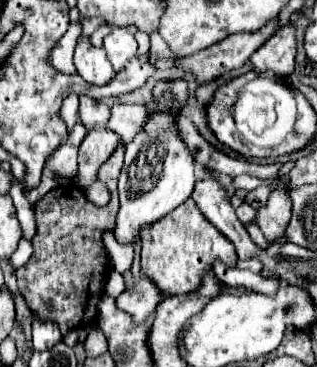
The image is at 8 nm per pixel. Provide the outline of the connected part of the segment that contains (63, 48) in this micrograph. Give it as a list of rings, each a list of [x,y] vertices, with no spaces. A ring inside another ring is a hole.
[[[72,24],[68,32],[62,36],[62,40],[58,40],[58,44],[50,50],[50,66],[54,66],[64,74],[76,74],[72,56],[74,56],[78,36],[80,36],[80,26]]]

